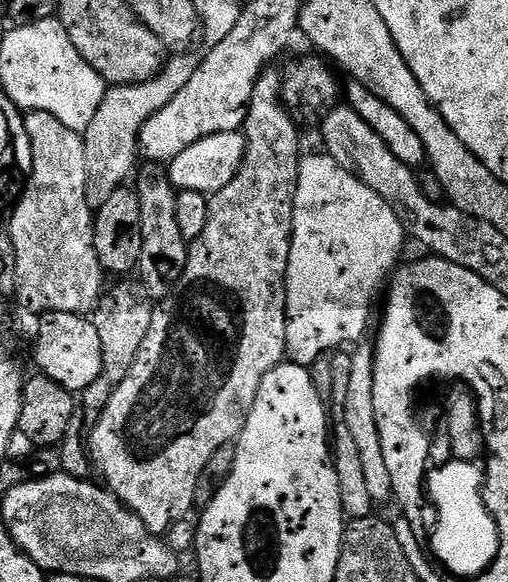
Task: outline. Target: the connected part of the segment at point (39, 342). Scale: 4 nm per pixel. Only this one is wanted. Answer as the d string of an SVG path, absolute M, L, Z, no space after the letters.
M69 312L46 313L42 315L39 326L39 335L33 338L33 346L53 346L53 348L33 348L33 358L39 367L38 373L46 378L52 378L57 384L61 384L72 392L82 392L93 384L93 380L103 377L103 361L101 360L101 336L97 336L97 328L90 317L82 314L70 314Z

